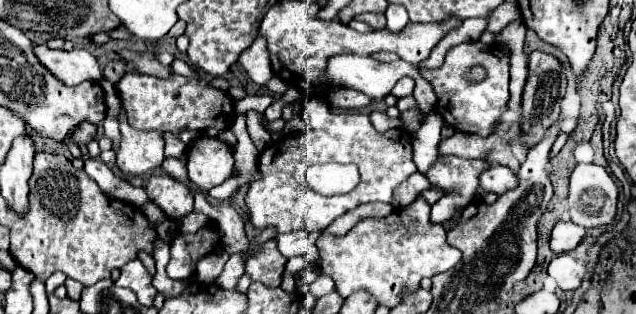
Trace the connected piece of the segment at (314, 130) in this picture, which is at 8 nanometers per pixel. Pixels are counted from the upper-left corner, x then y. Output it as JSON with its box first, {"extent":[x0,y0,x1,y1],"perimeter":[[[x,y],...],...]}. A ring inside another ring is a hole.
{"extent":[245,97,417,232],"perimeter":[[[305,97],[302,101],[303,111],[309,117],[309,128],[299,136],[297,142],[291,142],[287,150],[283,144],[273,142],[261,154],[261,178],[249,184],[249,192],[245,196],[249,220],[259,232],[265,228],[275,228],[277,232],[321,232],[335,218],[357,208],[359,204],[391,202],[395,188],[417,172],[411,142],[403,144],[399,138],[391,138],[387,132],[377,132],[367,114],[331,112],[331,108],[321,104],[318,99]],[[313,162],[353,162],[359,168],[361,182],[357,188],[341,196],[315,194],[305,180],[305,172]]]}

